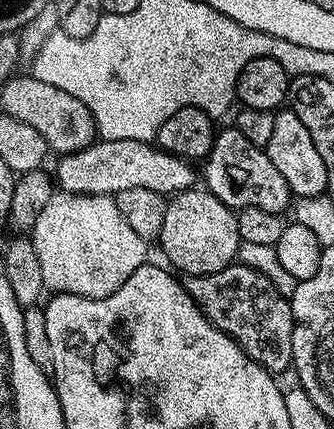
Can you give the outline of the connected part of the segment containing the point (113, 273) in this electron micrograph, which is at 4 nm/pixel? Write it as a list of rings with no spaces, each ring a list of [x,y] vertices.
[[[54,192],[53,197],[35,220],[31,230],[31,240],[36,258],[39,259],[42,283],[50,294],[70,293],[87,299],[103,299],[119,291],[119,287],[123,287],[123,283],[131,279],[134,271],[147,261],[146,241],[139,239],[139,235],[131,231],[127,219],[119,215],[119,207],[112,196],[96,197],[95,195]]]

